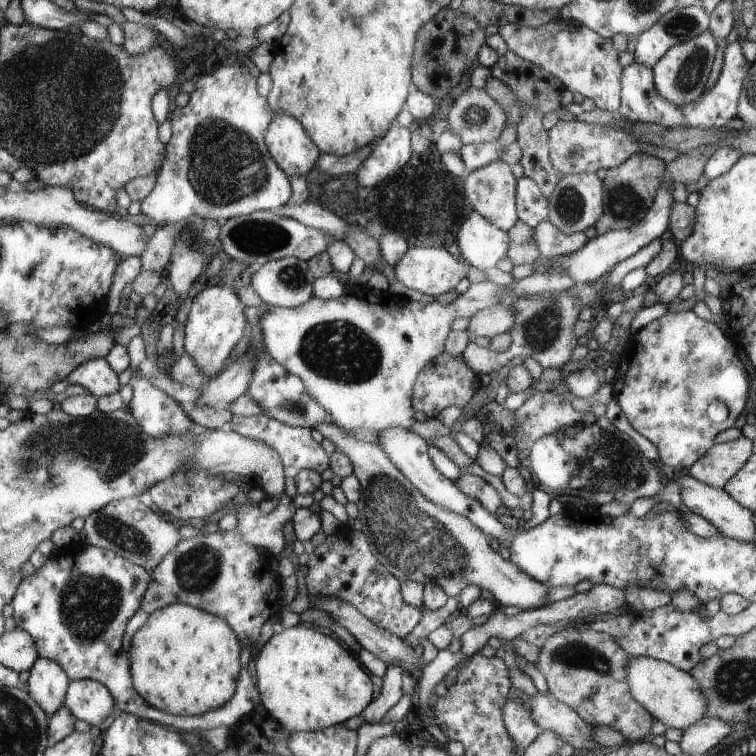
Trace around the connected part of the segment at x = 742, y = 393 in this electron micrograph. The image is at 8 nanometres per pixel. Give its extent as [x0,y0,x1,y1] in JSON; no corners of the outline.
[612,311,750,472]

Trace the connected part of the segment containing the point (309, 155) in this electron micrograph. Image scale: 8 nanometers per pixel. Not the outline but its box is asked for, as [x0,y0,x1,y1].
[266,110,320,177]

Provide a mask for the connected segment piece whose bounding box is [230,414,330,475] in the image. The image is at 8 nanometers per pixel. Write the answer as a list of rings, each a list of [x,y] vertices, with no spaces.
[[[233,414],[230,425],[231,431],[234,433],[262,442],[278,453],[283,463],[284,471],[289,473],[289,475],[296,474],[304,469],[314,470],[322,475],[330,467],[330,457],[328,457],[321,444],[312,438],[310,428],[292,427],[291,425],[280,423],[267,415],[242,417]]]

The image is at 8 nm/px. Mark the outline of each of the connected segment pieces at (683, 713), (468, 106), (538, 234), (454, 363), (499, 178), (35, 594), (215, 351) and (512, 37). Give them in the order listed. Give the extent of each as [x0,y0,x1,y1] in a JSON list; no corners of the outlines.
[[627,657,707,731],[446,87,507,145],[533,220,589,258],[411,351,478,417],[464,160,519,231],[11,541,261,730],[184,284,246,376],[497,18,622,112]]

